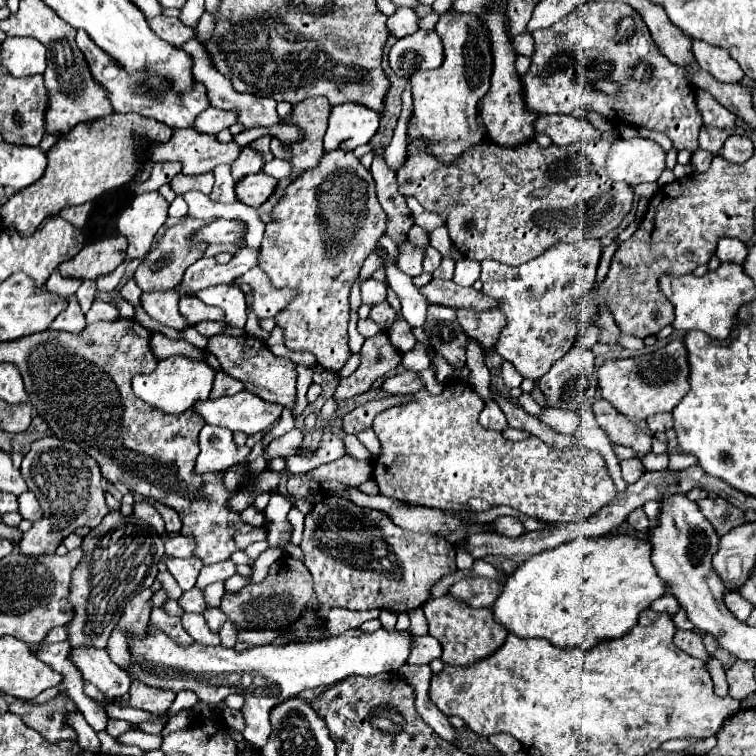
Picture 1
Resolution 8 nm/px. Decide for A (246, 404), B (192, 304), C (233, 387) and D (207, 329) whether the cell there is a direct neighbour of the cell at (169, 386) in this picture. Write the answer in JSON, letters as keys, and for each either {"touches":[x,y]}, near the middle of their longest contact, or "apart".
{"A":{"touches":[199,400]},"B":"apart","C":{"touches":[212,383]},"D":"apart"}

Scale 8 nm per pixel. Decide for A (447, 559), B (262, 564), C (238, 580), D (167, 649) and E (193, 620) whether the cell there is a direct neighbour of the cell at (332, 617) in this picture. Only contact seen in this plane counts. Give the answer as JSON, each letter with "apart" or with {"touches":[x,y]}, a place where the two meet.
{"A":{"touches":[352,609]},"B":"apart","C":"apart","D":{"touches":[344,632]},"E":"apart"}

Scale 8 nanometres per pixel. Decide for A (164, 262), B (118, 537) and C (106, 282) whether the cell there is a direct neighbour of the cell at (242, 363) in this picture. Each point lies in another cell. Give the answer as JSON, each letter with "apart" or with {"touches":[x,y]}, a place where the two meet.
{"A":"apart","B":"apart","C":"apart"}

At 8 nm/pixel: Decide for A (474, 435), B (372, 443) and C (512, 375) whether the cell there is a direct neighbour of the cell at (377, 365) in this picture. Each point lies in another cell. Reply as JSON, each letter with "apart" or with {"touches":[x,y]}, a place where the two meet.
{"A":"apart","B":"apart","C":"apart"}

